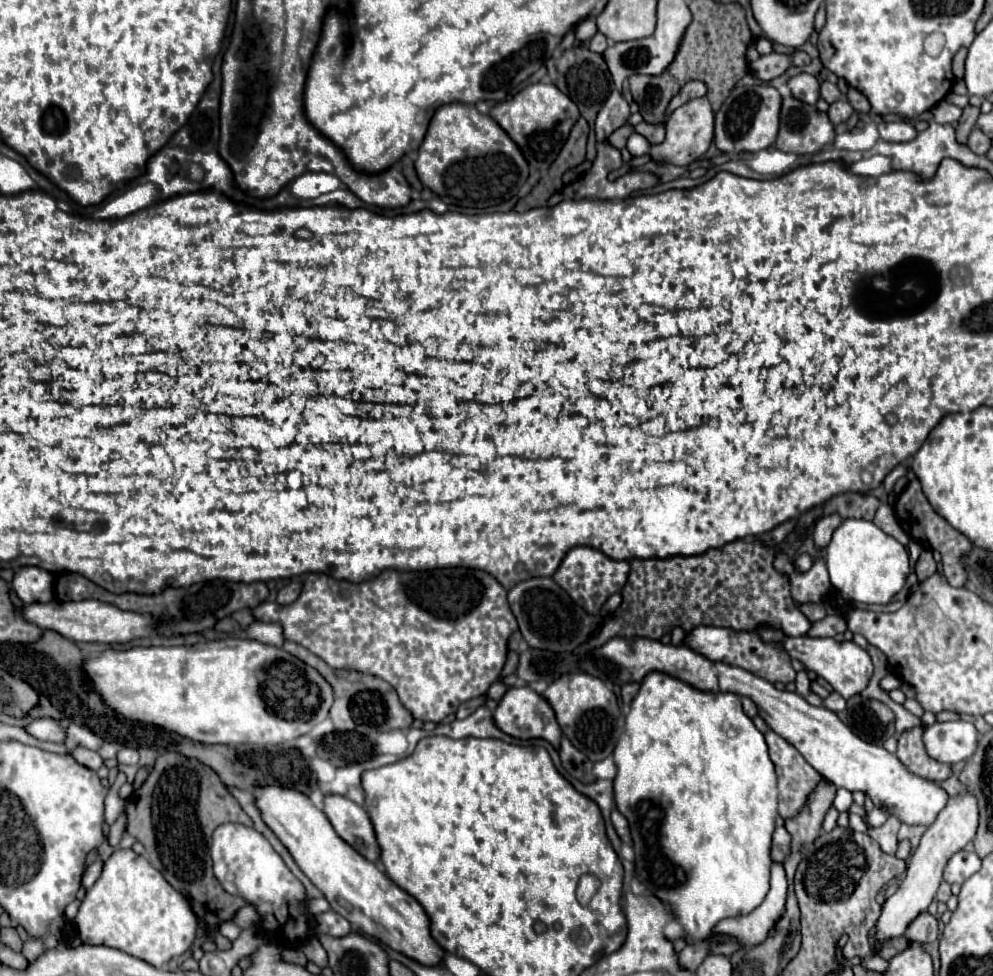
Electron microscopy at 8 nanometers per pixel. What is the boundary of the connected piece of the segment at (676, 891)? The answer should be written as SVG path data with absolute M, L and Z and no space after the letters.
M649 672L643 678L637 696L631 702L631 712L625 718L624 730L613 750L613 760L617 766L617 776L613 780L615 804L617 804L617 810L629 820L629 826L631 826L637 878L651 890L653 896L657 896L665 904L671 904L687 936L691 936L693 940L709 938L713 926L719 920L729 918L729 916L749 914L765 900L769 892L771 834L775 830L775 818L777 818L777 776L775 776L775 766L769 758L765 736L755 728L753 720L743 712L741 698L737 694L703 692L669 674Z

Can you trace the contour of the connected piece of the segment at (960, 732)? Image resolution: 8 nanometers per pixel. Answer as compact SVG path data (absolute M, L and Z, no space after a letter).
M965 720L955 722L935 722L923 728L923 744L927 754L945 764L963 762L977 750L977 730Z

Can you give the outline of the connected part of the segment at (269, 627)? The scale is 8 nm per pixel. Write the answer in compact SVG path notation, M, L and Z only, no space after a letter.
M253 622L247 630L247 636L253 640L259 640L263 644L271 644L281 648L283 646L283 632L279 624L265 624L265 622Z

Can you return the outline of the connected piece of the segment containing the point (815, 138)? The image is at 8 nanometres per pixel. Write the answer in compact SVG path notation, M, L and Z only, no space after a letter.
M793 96L781 102L781 126L775 148L795 154L813 154L833 142L835 132L827 114Z

